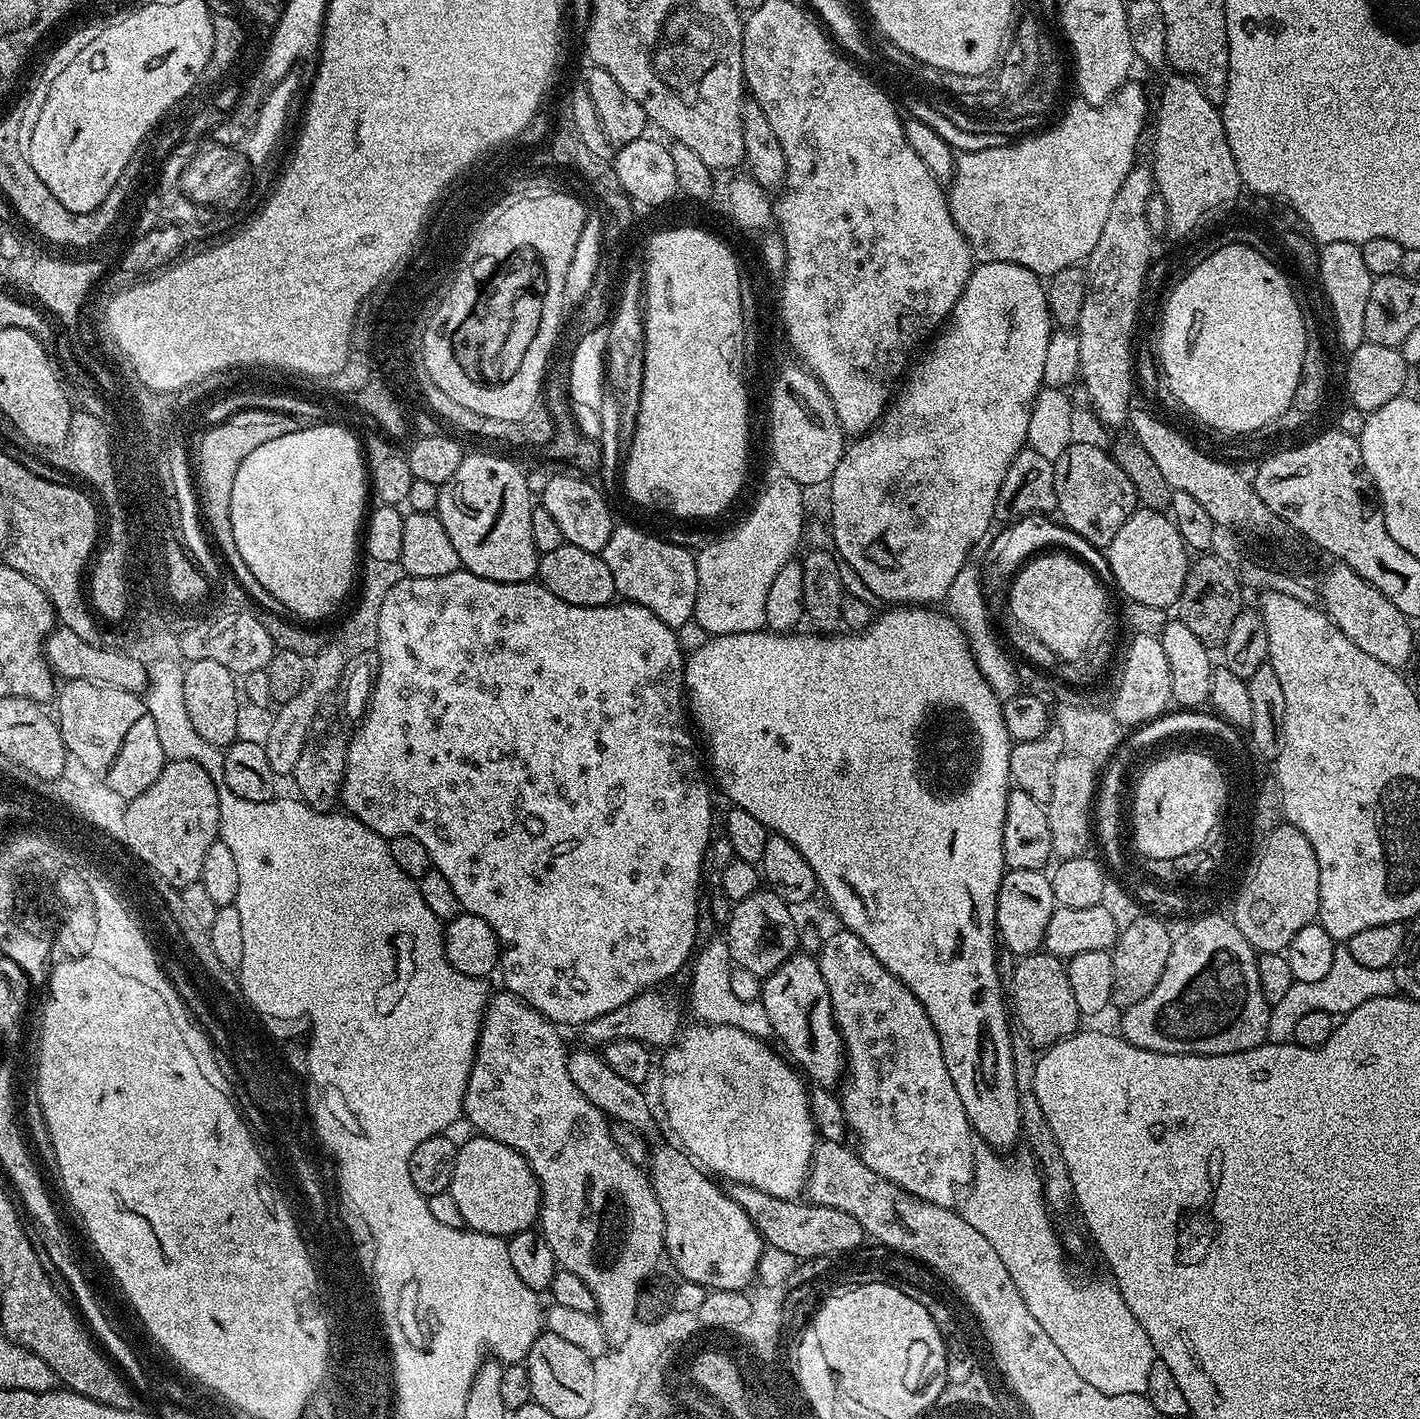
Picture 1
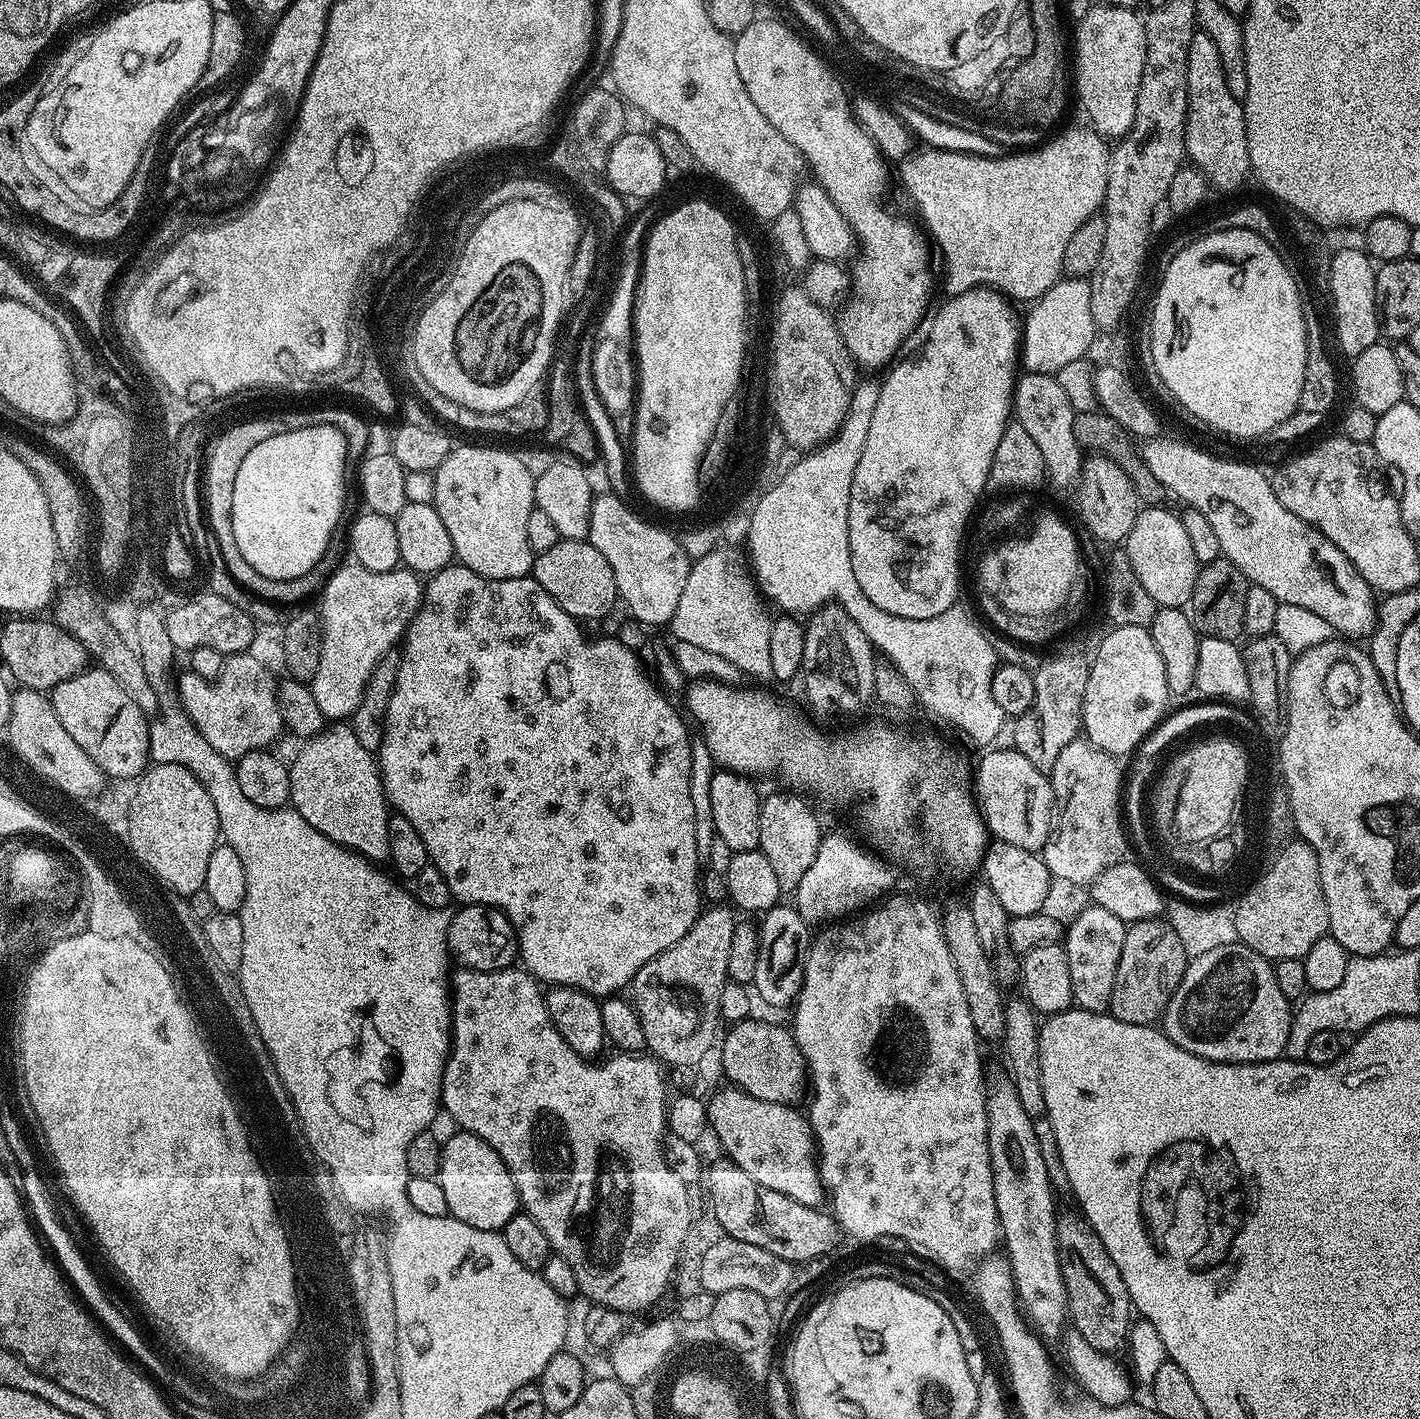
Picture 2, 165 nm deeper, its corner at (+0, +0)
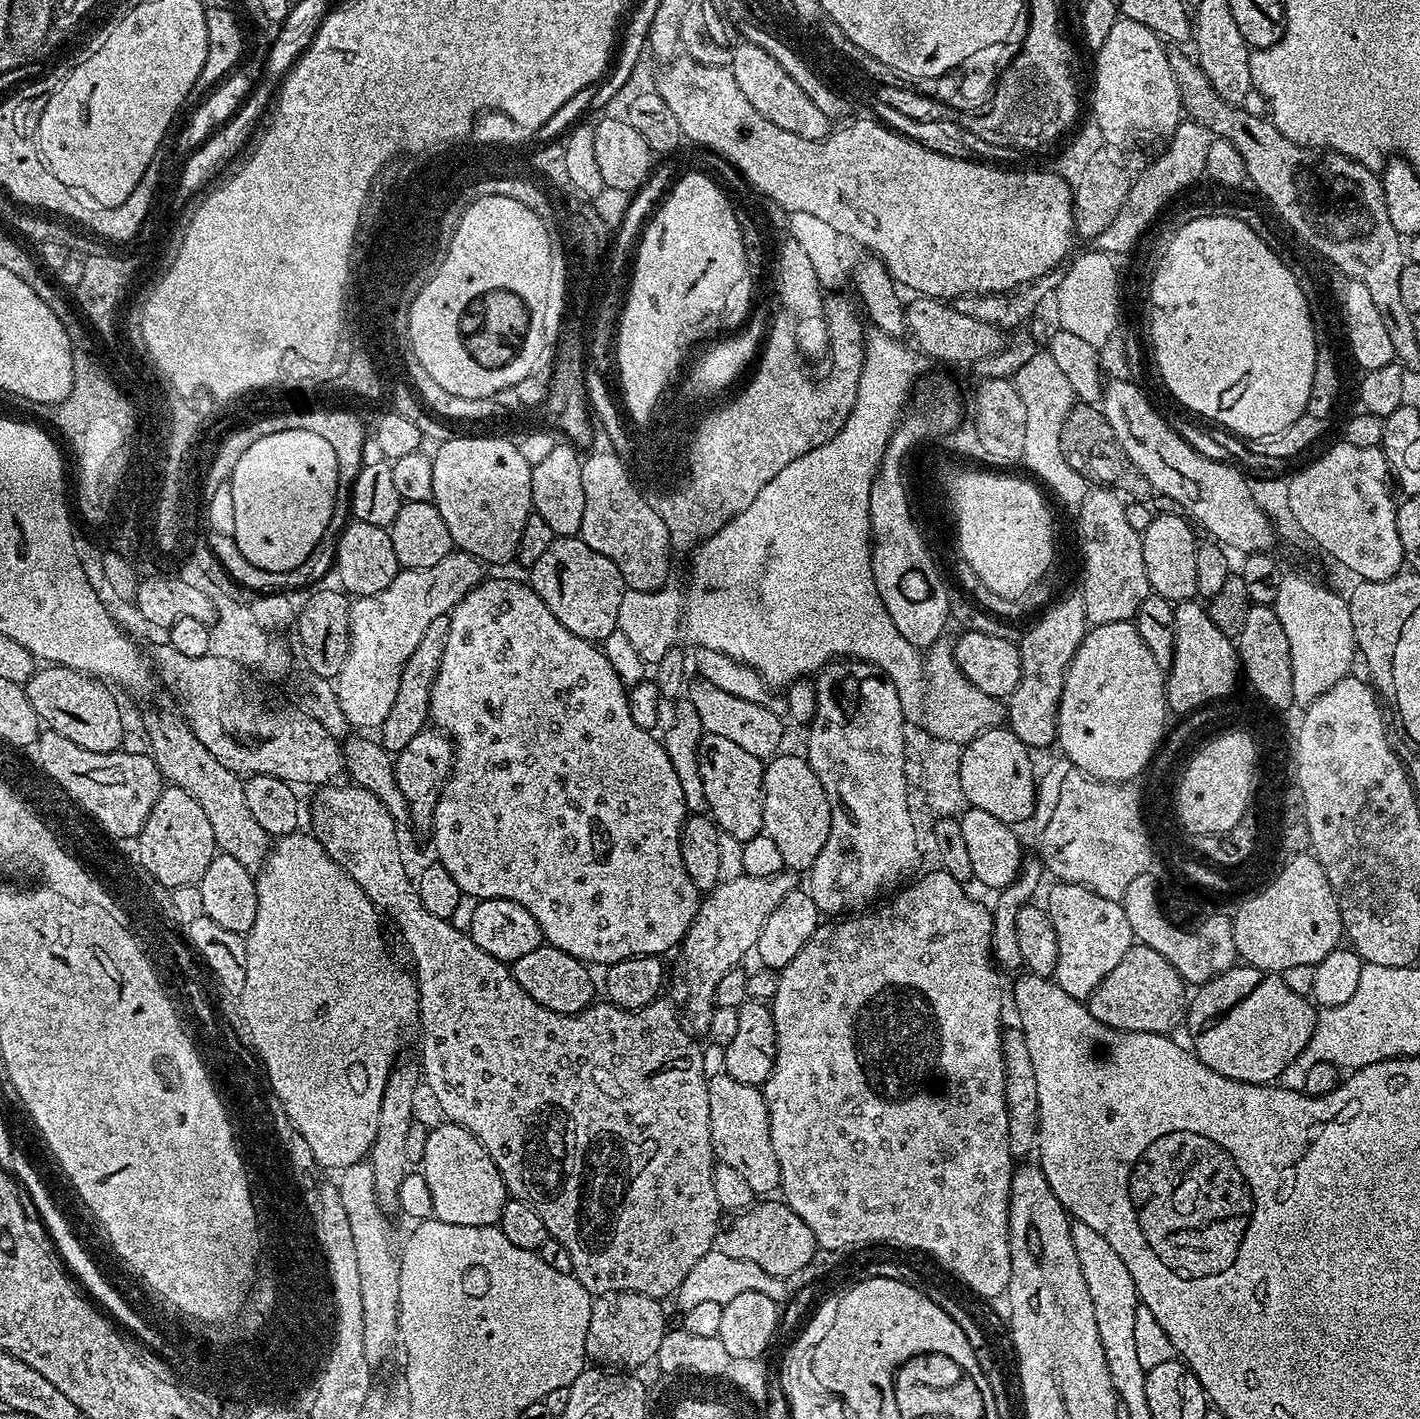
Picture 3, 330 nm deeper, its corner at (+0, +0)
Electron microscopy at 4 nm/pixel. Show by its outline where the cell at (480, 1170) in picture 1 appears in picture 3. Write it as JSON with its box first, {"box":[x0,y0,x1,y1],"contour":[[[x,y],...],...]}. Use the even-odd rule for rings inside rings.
{"box":[422,1122,510,1228],"contour":[[[451,1122],[431,1129],[426,1138],[422,1171],[426,1186],[430,1186],[435,1219],[453,1228],[499,1225],[504,1203],[510,1199],[508,1188],[502,1182],[502,1174],[498,1174],[498,1166],[494,1166],[490,1154],[486,1154],[474,1134]]]}

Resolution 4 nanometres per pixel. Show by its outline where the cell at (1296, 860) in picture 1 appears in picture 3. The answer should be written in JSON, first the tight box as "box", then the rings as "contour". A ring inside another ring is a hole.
{"box":[1236,855,1344,974],"contour":[[[1315,855],[1298,859],[1263,896],[1244,904],[1236,920],[1236,942],[1253,968],[1265,974],[1282,974],[1290,966],[1322,962],[1344,936],[1338,902],[1330,882],[1322,875]]]}

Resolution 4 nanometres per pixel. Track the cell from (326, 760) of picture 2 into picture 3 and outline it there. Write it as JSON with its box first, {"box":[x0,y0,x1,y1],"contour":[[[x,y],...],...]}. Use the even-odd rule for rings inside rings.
{"box":[310,782,722,1298],"contour":[[[353,782],[340,783],[329,783],[317,791],[320,793],[312,800],[310,832],[326,850],[326,854],[330,854],[330,858],[338,862],[338,866],[342,866],[342,870],[346,870],[346,874],[350,874],[350,878],[358,882],[358,886],[362,886],[370,902],[377,909],[383,910],[386,916],[388,911],[389,918],[404,935],[404,940],[416,959],[414,979],[420,995],[418,1063],[422,1069],[423,1083],[434,1090],[435,1097],[445,1111],[445,1121],[462,1126],[470,1134],[474,1134],[474,1138],[478,1138],[486,1154],[490,1154],[494,1166],[498,1166],[498,1174],[502,1174],[502,1182],[508,1188],[509,1197],[526,1202],[526,1206],[530,1206],[530,1210],[534,1210],[534,1214],[542,1218],[549,1237],[566,1246],[566,1251],[570,1253],[572,1275],[578,1282],[582,1282],[587,1292],[637,1292],[657,1298],[671,1297],[686,1278],[686,1274],[694,1270],[698,1258],[713,1251],[716,1233],[722,1224],[722,1209],[712,1177],[714,1157],[710,1142],[710,1094],[708,1076],[704,1072],[704,1056],[696,1045],[697,1037],[686,1027],[677,1005],[671,999],[668,1001],[658,998],[645,1008],[619,1008],[616,1004],[594,1002],[589,1008],[583,1008],[572,1016],[546,1010],[546,1006],[534,1002],[534,998],[530,998],[526,990],[518,986],[518,982],[512,977],[511,967],[505,961],[486,954],[486,950],[474,943],[463,927],[455,928],[452,920],[437,918],[435,914],[430,914],[430,910],[426,910],[426,906],[422,906],[413,877],[408,877],[408,868],[404,865],[403,854],[400,853],[400,836],[396,833],[398,825],[390,812],[370,790],[360,788]]]}

